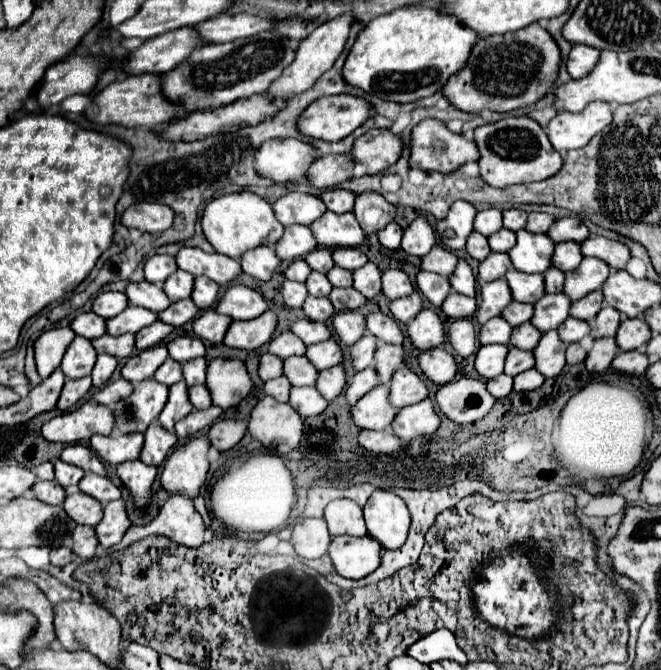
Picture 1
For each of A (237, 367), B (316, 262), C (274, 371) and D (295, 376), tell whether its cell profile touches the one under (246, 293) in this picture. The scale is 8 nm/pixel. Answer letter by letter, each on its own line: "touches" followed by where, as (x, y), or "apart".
A: apart
B: apart
C: apart
D: apart

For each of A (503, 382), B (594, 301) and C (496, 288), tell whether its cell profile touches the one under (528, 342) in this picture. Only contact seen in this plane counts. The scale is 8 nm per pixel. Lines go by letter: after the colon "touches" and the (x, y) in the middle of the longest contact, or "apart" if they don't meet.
A: apart
B: apart
C: apart

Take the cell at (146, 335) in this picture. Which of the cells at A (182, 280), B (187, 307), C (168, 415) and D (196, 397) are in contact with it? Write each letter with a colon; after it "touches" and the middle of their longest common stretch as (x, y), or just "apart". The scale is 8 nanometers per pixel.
A: apart
B: touches (166, 323)
C: apart
D: apart

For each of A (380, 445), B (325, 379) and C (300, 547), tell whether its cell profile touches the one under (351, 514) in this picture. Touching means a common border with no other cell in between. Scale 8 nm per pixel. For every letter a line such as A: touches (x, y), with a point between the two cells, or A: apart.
A: apart
B: apart
C: touches (327, 528)

